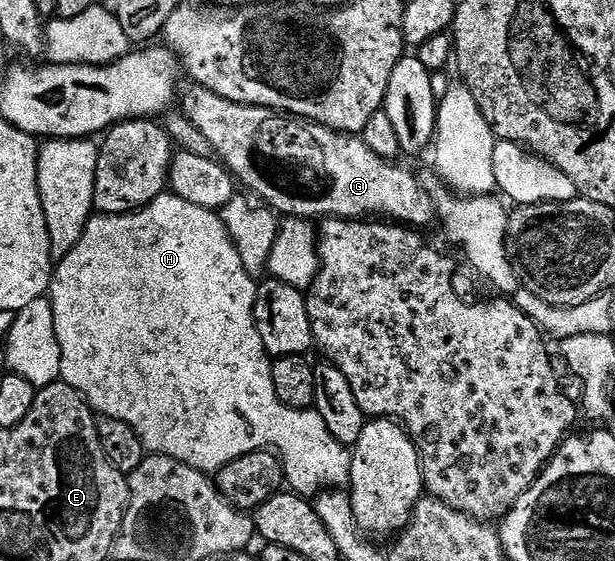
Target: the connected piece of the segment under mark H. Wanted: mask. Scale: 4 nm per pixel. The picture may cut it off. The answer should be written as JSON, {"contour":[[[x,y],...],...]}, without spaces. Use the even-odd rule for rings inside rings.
{"contour":[[[165,193],[139,211],[127,211],[125,215],[93,214],[84,226],[78,245],[74,245],[74,249],[70,249],[70,253],[66,253],[66,257],[55,264],[52,272],[50,302],[54,309],[54,333],[58,333],[58,349],[62,349],[60,379],[76,390],[97,416],[105,415],[126,421],[126,425],[138,433],[151,454],[165,455],[199,471],[215,473],[250,451],[271,449],[280,456],[287,486],[295,494],[315,497],[325,489],[343,488],[350,480],[352,451],[331,435],[330,429],[326,429],[326,421],[322,421],[315,409],[290,409],[290,405],[278,401],[278,393],[274,393],[272,359],[262,345],[262,337],[258,337],[254,317],[257,286],[257,280],[242,265],[238,249],[223,218],[210,209],[202,209],[202,205],[190,205],[190,201],[182,201],[182,197]]]}

